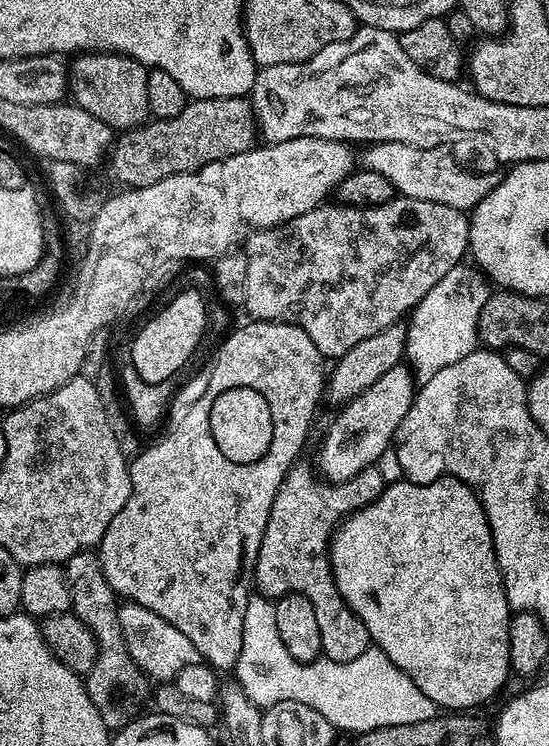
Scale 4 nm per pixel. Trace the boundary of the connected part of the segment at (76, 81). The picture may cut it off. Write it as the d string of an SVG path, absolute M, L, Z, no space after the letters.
M114 52L79 53L73 60L69 63L69 91L80 108L116 132L139 128L149 119L146 89L149 69L144 64Z

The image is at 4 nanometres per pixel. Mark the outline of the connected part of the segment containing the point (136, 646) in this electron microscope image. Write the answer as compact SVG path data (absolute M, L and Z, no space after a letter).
M131 602L121 603L118 607L118 622L122 626L122 638L126 642L126 650L137 668L144 673L145 677L156 679L156 682L175 681L186 666L199 663L200 651L182 630L170 626L166 618L158 618L154 610L146 610L142 606Z

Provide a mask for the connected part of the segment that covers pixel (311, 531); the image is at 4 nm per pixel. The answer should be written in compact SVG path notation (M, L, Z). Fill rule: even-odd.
M297 462L289 468L271 504L270 518L253 572L255 591L269 598L279 598L287 592L300 592L310 598L318 618L318 630L322 630L323 659L343 664L354 662L354 658L370 646L366 626L342 598L334 582L327 546L336 523L357 508L372 504L385 487L386 482L378 468L367 469L364 476L341 485L332 485L320 481L313 467L311 470L303 462Z

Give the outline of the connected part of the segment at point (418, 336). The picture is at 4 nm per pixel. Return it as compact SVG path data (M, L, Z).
M455 264L410 313L406 360L417 381L434 378L438 370L446 370L446 366L454 366L458 358L477 351L479 312L490 295L490 284L475 267L466 265Z

